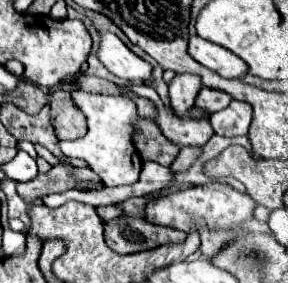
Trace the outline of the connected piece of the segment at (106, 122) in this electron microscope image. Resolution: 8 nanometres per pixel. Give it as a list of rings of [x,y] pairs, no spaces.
[[[72,92],[72,100],[84,112],[84,116],[90,120],[88,134],[80,140],[60,142],[60,150],[68,158],[86,160],[88,168],[92,172],[96,172],[106,186],[122,186],[122,184],[138,182],[138,176],[142,170],[142,158],[132,144],[134,122],[138,118],[136,104],[124,96],[100,96],[100,94],[96,94],[90,98],[90,108],[88,108],[88,92]]]

